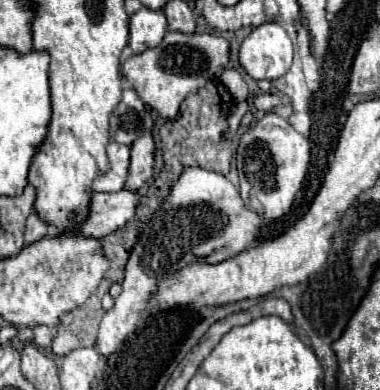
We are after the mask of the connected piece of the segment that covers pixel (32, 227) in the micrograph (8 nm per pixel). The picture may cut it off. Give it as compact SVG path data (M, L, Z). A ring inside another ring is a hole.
M31 213L27 217L27 227L25 227L25 245L31 245L31 243L43 239L47 235L47 231L49 231L49 227L39 219L39 215Z

